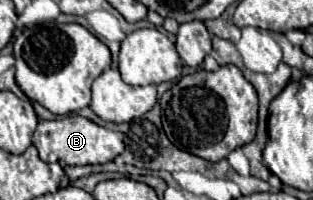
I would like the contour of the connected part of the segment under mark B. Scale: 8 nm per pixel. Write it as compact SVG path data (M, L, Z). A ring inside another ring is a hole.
M69 114L57 120L39 120L39 126L33 134L33 144L39 150L39 156L47 160L57 160L59 164L71 164L71 166L83 166L83 164L105 164L111 162L117 154L123 152L123 134L117 130L109 130L103 126L93 124L91 120Z

